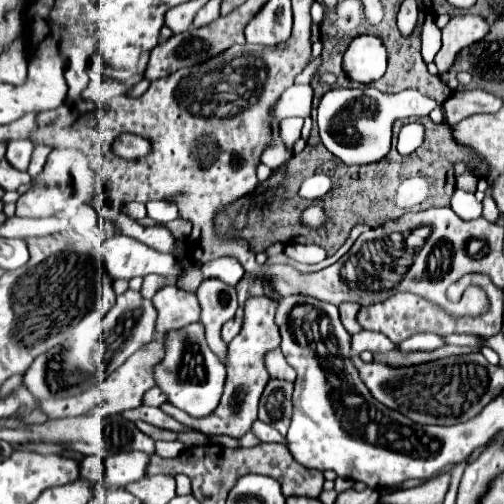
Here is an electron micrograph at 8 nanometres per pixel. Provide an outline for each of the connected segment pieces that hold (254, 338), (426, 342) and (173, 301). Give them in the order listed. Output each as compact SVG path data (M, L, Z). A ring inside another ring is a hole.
M250 297L246 301L242 331L232 339L232 343L228 343L228 365L226 365L228 377L226 377L222 401L214 413L210 413L204 419L192 419L190 415L182 413L178 407L174 407L170 403L164 403L162 409L166 413L170 413L184 427L202 431L206 435L228 435L234 439L242 439L250 431L252 423L256 421L260 395L262 395L266 383L270 381L270 375L268 375L266 365L264 365L264 355L270 353L272 349L280 347L280 333L278 333L278 327L274 323L274 313L276 313L276 299Z
M414 333L408 339L404 339L398 349L402 353L410 353L410 351L434 351L444 347L444 337L436 335L436 333Z
M164 287L152 299L156 307L156 333L182 329L200 319L200 305L196 295L180 291L178 287Z

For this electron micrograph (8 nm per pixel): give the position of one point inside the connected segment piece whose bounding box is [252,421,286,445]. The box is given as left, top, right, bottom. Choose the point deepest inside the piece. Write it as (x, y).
(266, 434)

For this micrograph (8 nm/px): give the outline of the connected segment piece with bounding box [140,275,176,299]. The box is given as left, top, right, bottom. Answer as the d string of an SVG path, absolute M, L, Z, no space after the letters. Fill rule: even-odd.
M148 275L148 277L144 277L144 285L142 285L142 291L140 291L140 293L142 293L146 299L152 299L152 295L154 295L160 287L172 285L172 283L176 283L176 279L162 277L162 275Z

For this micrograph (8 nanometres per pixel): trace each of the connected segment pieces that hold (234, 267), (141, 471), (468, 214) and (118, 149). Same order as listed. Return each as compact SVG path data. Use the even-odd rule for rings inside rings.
M220 257L220 259L214 259L214 261L206 263L206 265L202 265L202 275L206 279L224 279L226 285L236 287L238 281L244 275L244 269L236 259Z
M126 451L118 455L110 455L104 459L106 465L106 489L126 487L132 481L138 481L146 475L146 463L150 457L142 451Z
M456 189L450 197L450 209L460 217L460 219L478 219L482 215L482 201L480 197Z
M120 135L118 141L114 143L114 153L122 159L140 159L150 151L150 141L140 137L140 135Z

